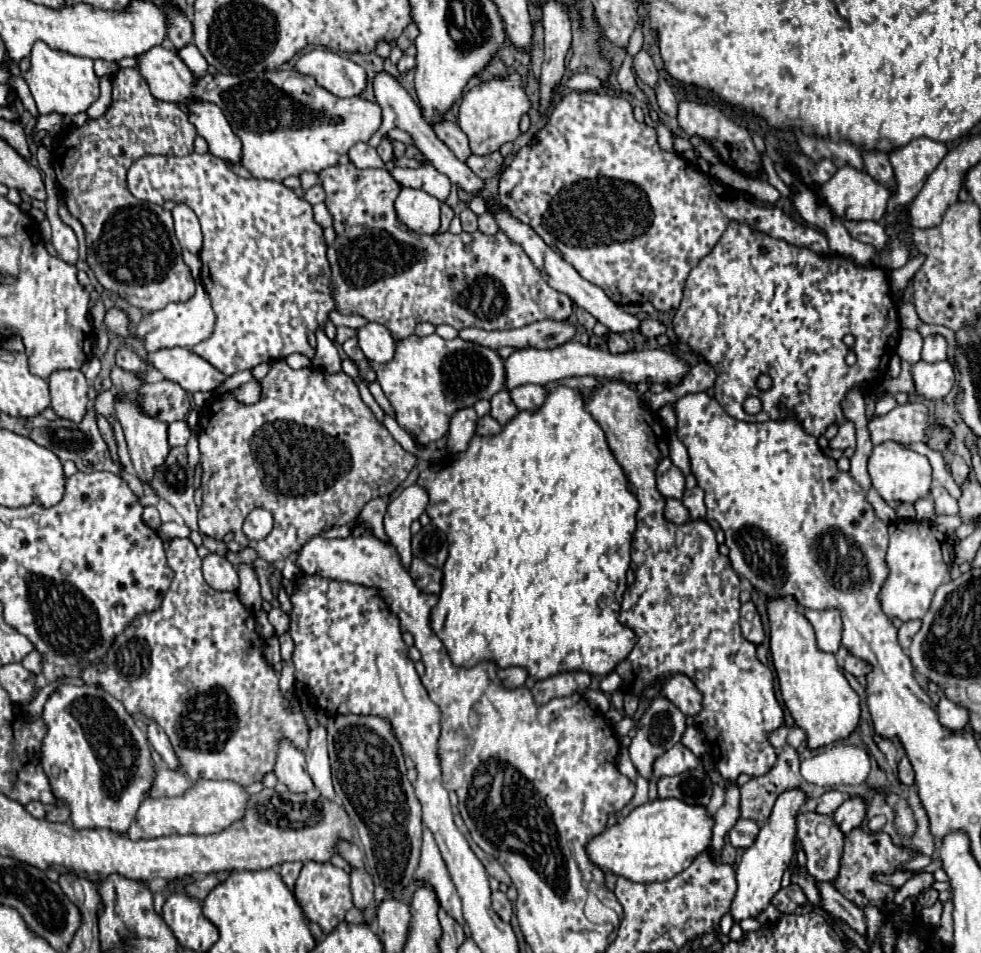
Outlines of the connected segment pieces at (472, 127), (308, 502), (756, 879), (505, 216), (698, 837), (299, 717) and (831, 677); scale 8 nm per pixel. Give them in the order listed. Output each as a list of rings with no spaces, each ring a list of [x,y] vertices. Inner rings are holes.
[[[509,73],[505,77],[495,77],[491,81],[479,83],[473,89],[467,91],[467,95],[461,99],[457,123],[463,129],[463,133],[469,137],[471,151],[475,155],[487,155],[493,151],[499,151],[499,147],[507,141],[515,141],[519,137],[519,121],[525,113],[529,113],[531,101],[525,93],[521,75]]]
[[[277,361],[277,363],[271,363],[271,371],[267,373],[265,379],[261,379],[261,387],[263,387],[263,399],[255,405],[243,405],[243,403],[235,401],[233,397],[217,397],[213,403],[207,403],[203,407],[203,413],[201,413],[201,419],[199,419],[199,451],[201,451],[201,465],[203,465],[203,479],[201,479],[201,483],[203,483],[203,505],[199,509],[199,529],[201,529],[201,533],[205,533],[207,537],[213,537],[217,541],[221,541],[227,531],[233,531],[235,537],[237,537],[237,543],[241,547],[253,547],[261,559],[265,559],[267,563],[277,563],[279,559],[287,559],[289,555],[301,551],[301,547],[305,543],[309,543],[309,539],[321,535],[323,531],[327,531],[335,525],[355,523],[361,507],[367,501],[371,501],[375,497],[385,497],[385,495],[389,497],[407,479],[409,471],[417,463],[417,457],[407,453],[393,437],[391,437],[391,445],[389,445],[389,431],[377,421],[373,411],[363,403],[357,385],[345,373],[329,375],[329,373],[323,373],[315,367],[305,367],[305,369],[295,371],[285,361]],[[257,507],[271,511],[273,521],[275,521],[273,531],[261,541],[249,539],[241,529],[245,517]]]
[[[797,789],[785,791],[777,799],[773,813],[769,821],[761,827],[755,843],[749,849],[745,849],[741,863],[737,865],[737,891],[731,901],[731,911],[729,911],[735,923],[749,919],[749,917],[757,917],[761,911],[769,907],[771,899],[781,889],[781,877],[785,869],[789,869],[793,855],[795,855],[795,817],[803,803],[805,803],[803,791],[797,791]]]
[[[499,207],[499,211],[495,211],[495,215],[497,215],[497,223],[499,223],[501,231],[503,231],[505,235],[509,235],[509,239],[511,239],[513,243],[517,243],[517,245],[521,245],[521,247],[525,249],[525,253],[527,253],[527,255],[531,257],[531,261],[539,267],[539,271],[543,273],[545,281],[547,281],[553,289],[557,289],[557,291],[561,291],[561,293],[567,293],[579,307],[587,309],[599,323],[603,323],[603,325],[605,325],[609,331],[613,331],[613,333],[627,333],[627,331],[633,333],[633,331],[639,331],[641,321],[639,321],[635,315],[629,315],[621,305],[613,303],[613,301],[603,293],[601,287],[597,287],[597,285],[585,281],[569,263],[565,263],[565,261],[561,259],[561,255],[559,255],[557,251],[553,251],[549,245],[545,245],[543,239],[541,239],[529,225],[525,225],[525,223],[521,223],[521,221],[513,219],[503,207]]]
[[[657,799],[657,801],[647,801],[645,805],[635,807],[623,821],[607,827],[603,833],[595,835],[587,843],[587,855],[591,863],[601,869],[603,873],[613,873],[617,877],[625,877],[629,881],[665,881],[683,869],[691,865],[691,861],[709,847],[711,843],[711,827],[713,819],[707,815],[705,807],[689,807],[687,803],[681,803],[679,799]]]
[[[173,539],[167,549],[167,565],[175,575],[161,607],[141,613],[115,637],[103,657],[105,671],[99,671],[97,663],[91,663],[81,671],[81,679],[87,685],[103,687],[125,705],[127,713],[145,715],[159,723],[171,739],[189,779],[235,781],[247,787],[273,771],[277,739],[281,735],[289,737],[297,749],[305,751],[309,729],[297,703],[293,711],[287,711],[287,701],[279,691],[279,673],[273,671],[263,657],[263,639],[255,631],[255,621],[253,629],[247,629],[249,611],[239,601],[237,593],[211,589],[203,579],[201,563],[197,547],[189,539]]]
[[[775,599],[769,603],[769,627],[771,627],[771,655],[779,677],[779,689],[785,707],[807,735],[807,747],[819,749],[835,741],[847,739],[861,719],[859,697],[847,683],[839,669],[835,655],[817,649],[813,627],[803,613],[799,613],[793,599]]]

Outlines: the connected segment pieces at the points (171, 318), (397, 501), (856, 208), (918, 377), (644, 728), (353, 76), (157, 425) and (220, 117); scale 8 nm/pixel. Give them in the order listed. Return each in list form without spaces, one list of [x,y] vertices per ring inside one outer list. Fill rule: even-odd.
[[[199,283],[197,293],[193,299],[189,299],[189,303],[169,303],[161,311],[147,313],[137,325],[133,325],[133,335],[143,341],[147,353],[155,353],[159,349],[173,349],[173,347],[193,349],[197,343],[201,343],[213,333],[213,325],[215,325],[215,313],[211,309],[209,295]]]
[[[411,485],[399,497],[395,497],[387,507],[387,513],[383,519],[385,533],[387,533],[389,541],[397,547],[401,561],[405,565],[409,565],[409,559],[411,559],[409,527],[415,519],[421,517],[427,503],[429,503],[429,497],[427,497],[425,489],[419,485]]]
[[[845,165],[837,169],[837,173],[819,187],[819,195],[825,199],[825,203],[833,209],[837,217],[845,219],[871,219],[871,221],[881,221],[885,215],[885,205],[891,199],[893,191],[881,183],[877,183],[867,171],[859,171],[851,165]]]
[[[919,361],[911,365],[911,373],[915,379],[915,395],[929,401],[945,397],[955,385],[955,369],[949,361]]]
[[[663,695],[655,697],[649,703],[649,707],[645,709],[645,713],[639,717],[639,721],[637,721],[637,735],[631,739],[631,745],[629,745],[631,761],[637,767],[637,771],[641,775],[645,775],[647,779],[653,779],[653,759],[657,759],[657,755],[665,753],[669,747],[673,747],[675,743],[679,743],[681,737],[683,737],[683,733],[685,733],[685,729],[687,729],[685,715],[679,711],[679,707],[673,705]]]
[[[313,49],[301,55],[295,69],[303,75],[313,75],[323,89],[337,97],[355,97],[367,87],[365,69],[329,49]]]
[[[115,367],[111,371],[111,379],[113,385],[121,391],[121,399],[117,401],[117,417],[119,423],[123,427],[125,439],[127,439],[127,447],[129,447],[129,455],[133,459],[133,467],[137,477],[141,479],[141,483],[151,489],[151,481],[155,477],[155,471],[165,463],[167,455],[169,455],[169,445],[167,445],[167,425],[161,423],[159,419],[149,419],[139,407],[137,407],[137,387],[141,385],[141,379],[137,379],[135,375],[129,375],[127,371],[121,371],[119,367]]]
[[[195,101],[189,107],[189,121],[195,125],[197,133],[208,143],[209,153],[223,159],[229,165],[239,165],[243,155],[241,139],[233,133],[223,111],[205,101]]]

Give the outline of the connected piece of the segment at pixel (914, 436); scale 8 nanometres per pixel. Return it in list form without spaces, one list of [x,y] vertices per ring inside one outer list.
[[[907,403],[897,405],[885,417],[875,417],[869,423],[873,445],[883,441],[897,441],[903,445],[909,443],[927,443],[927,429],[929,429],[929,413],[923,403]]]

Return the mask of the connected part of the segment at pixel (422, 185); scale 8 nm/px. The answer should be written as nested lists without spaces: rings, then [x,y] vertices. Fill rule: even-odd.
[[[395,165],[391,175],[401,183],[403,187],[413,187],[413,189],[423,189],[429,195],[437,197],[439,201],[445,201],[451,191],[451,181],[447,175],[439,173],[433,165],[425,165],[419,169],[409,169],[409,167],[399,167]]]

